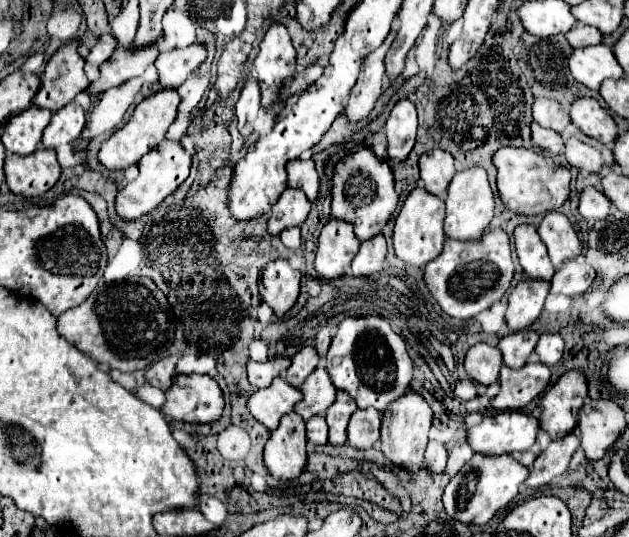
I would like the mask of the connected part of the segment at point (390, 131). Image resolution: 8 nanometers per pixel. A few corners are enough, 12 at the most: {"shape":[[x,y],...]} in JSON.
{"shape":[[401,98],[387,122],[389,158],[405,160],[415,144],[417,108]]}

